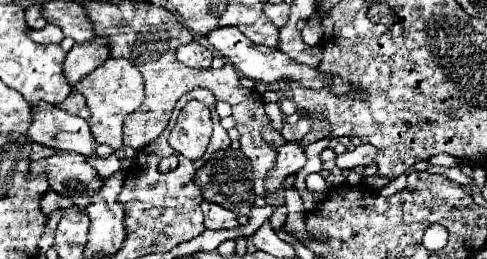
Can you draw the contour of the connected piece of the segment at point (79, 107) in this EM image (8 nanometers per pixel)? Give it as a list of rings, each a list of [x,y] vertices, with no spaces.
[[[72,91],[70,97],[60,103],[60,107],[64,111],[68,111],[68,113],[74,113],[74,115],[82,117],[82,119],[90,117],[90,111],[88,111],[88,107],[86,107],[86,103],[84,103],[84,99],[82,99],[82,95],[78,91]]]

